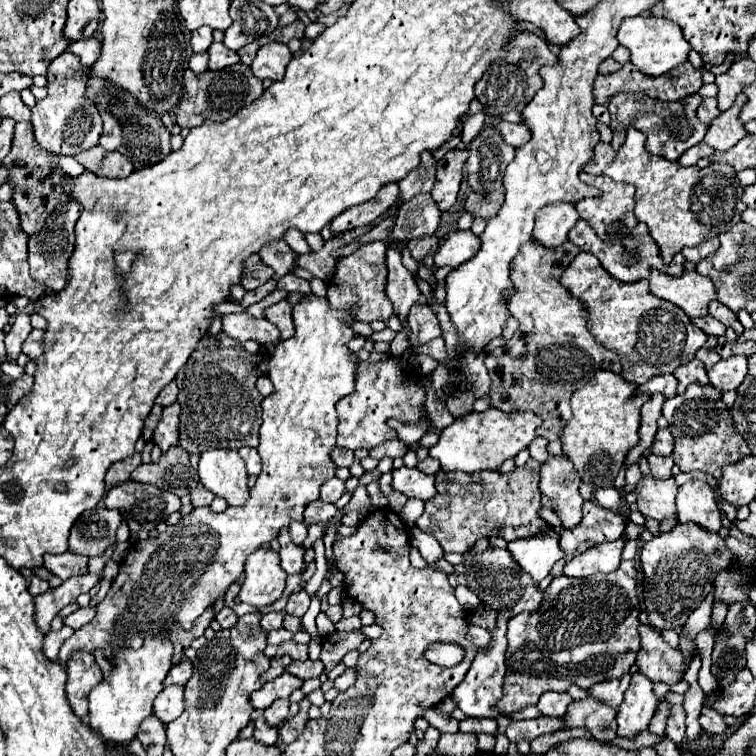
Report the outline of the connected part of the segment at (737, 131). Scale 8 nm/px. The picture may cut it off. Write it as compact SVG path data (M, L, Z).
M738 95L734 105L726 111L722 111L708 127L706 135L704 135L704 143L708 143L712 149L716 151L728 151L730 147L734 147L744 135L746 129L744 125L738 121L738 113L742 109L742 105L746 103L746 95Z

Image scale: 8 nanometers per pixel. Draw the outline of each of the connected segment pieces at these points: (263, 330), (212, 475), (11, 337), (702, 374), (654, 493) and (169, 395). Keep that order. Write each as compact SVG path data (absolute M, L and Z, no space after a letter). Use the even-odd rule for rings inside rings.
M246 311L224 315L222 329L226 335L230 335L240 343L246 343L250 339L254 339L260 345L280 341L280 331L268 319L256 319Z
M208 449L200 455L200 467L198 467L200 481L218 497L226 499L228 505L244 505L250 489L248 489L248 471L246 463L234 449Z
M18 311L14 323L12 323L12 329L8 331L4 343L6 343L6 357L8 361L16 361L18 355L20 355L20 349L22 349L22 343L26 341L28 333L32 331L32 325L30 325L30 315L24 313L24 311Z
M692 359L692 361L686 363L686 365L680 365L680 367L674 371L674 377L678 379L678 389L676 389L676 393L684 393L690 383L698 383L698 385L706 385L706 383L708 383L706 369L704 369L704 365L702 365L698 359Z
M642 475L636 483L636 505L644 517L662 521L664 517L676 513L676 493L678 485L674 477L656 479L652 475Z
M172 381L172 383L170 383L168 387L164 387L164 391L158 395L156 405L166 407L166 405L170 405L170 403L174 403L174 401L176 401L176 395L178 395L178 387L176 387L176 383Z

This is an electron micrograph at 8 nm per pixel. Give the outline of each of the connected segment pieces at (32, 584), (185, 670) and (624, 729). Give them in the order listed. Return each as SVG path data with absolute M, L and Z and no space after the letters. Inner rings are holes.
M24 569L24 579L26 579L26 585L28 585L28 591L30 591L30 595L34 595L34 597L38 597L38 595L42 595L42 593L50 591L50 585L48 585L46 581L38 579L38 577L34 575L34 571L28 571L28 569Z
M182 657L180 663L172 665L172 669L168 671L164 685L186 685L190 677L192 677L192 661L188 657Z
M634 673L632 683L624 695L624 703L618 707L616 735L634 739L640 731L644 731L654 715L656 703L658 699L652 691L652 681L642 673Z

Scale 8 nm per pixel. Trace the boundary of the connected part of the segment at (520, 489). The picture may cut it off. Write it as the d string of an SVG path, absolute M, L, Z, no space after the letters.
M528 459L524 467L516 467L510 473L496 473L496 471L476 471L476 473L460 473L460 471L438 471L436 473L436 489L438 493L426 501L424 513L416 521L416 525L436 537L444 553L466 553L482 535L502 535L506 541L520 539L524 535L536 535L540 531L548 531L550 525L538 517L540 505L540 491L538 491L538 471L540 463L536 459Z

